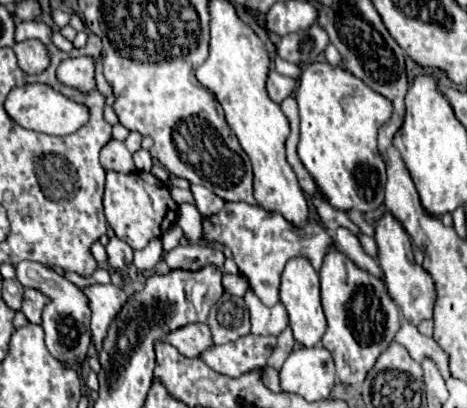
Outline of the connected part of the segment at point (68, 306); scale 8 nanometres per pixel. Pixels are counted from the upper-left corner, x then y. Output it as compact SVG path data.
M22 261L16 265L16 279L22 283L22 287L38 289L44 297L48 297L48 303L42 311L42 327L46 333L46 347L48 351L60 359L64 365L74 365L74 359L86 359L86 351L90 347L90 305L88 297L78 289L74 283L70 283L64 275L56 273L52 267L46 267L36 261Z

